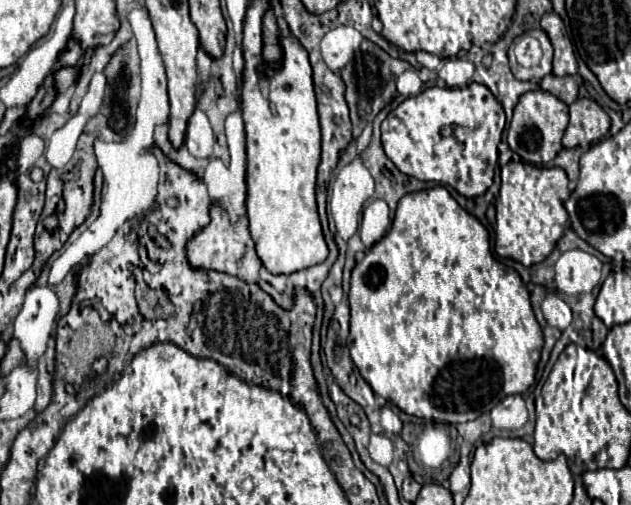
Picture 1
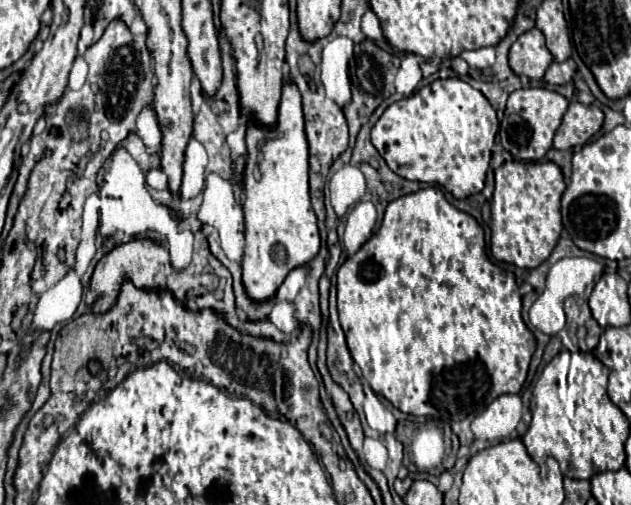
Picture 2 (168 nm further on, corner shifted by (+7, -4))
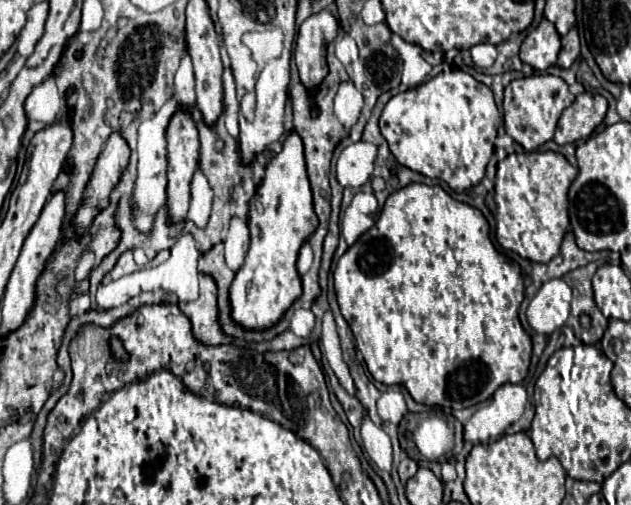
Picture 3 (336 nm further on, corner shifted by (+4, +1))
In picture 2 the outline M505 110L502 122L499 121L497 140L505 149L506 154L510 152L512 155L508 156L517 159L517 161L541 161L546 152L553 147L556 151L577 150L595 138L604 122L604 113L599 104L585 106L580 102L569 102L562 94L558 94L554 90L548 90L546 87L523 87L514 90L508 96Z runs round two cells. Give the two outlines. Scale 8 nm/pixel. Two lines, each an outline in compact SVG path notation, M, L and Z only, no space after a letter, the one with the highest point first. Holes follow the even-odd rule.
M523 87L508 96L506 112L499 121L497 140L510 152L510 158L517 161L541 161L548 150L553 148L553 138L567 112L569 100L546 87Z
M569 102L567 112L553 138L556 151L577 150L593 140L602 128L604 113L599 104L585 106Z

